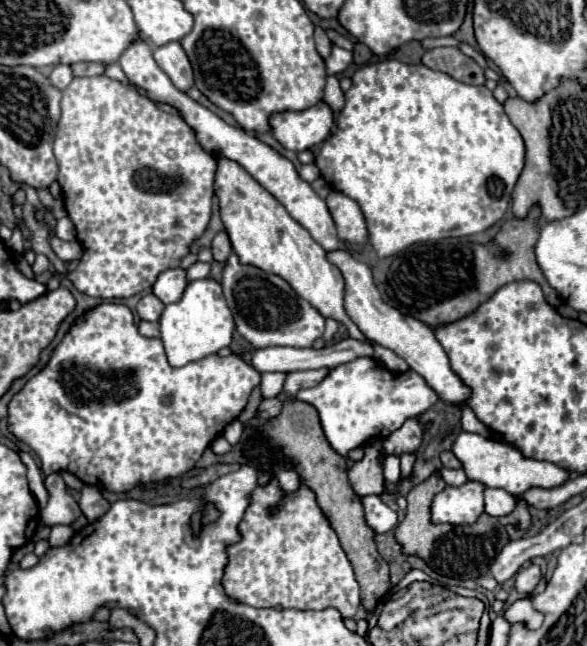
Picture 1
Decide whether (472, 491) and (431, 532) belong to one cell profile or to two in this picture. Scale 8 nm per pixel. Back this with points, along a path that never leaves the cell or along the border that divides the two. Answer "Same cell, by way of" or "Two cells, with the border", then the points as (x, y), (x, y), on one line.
Two cells, with the border (447, 486), (434, 497), (431, 510), (434, 523), (451, 523), (453, 526), (460, 526), (476, 522), (476, 519), (479, 519), (479, 516), (483, 514)

